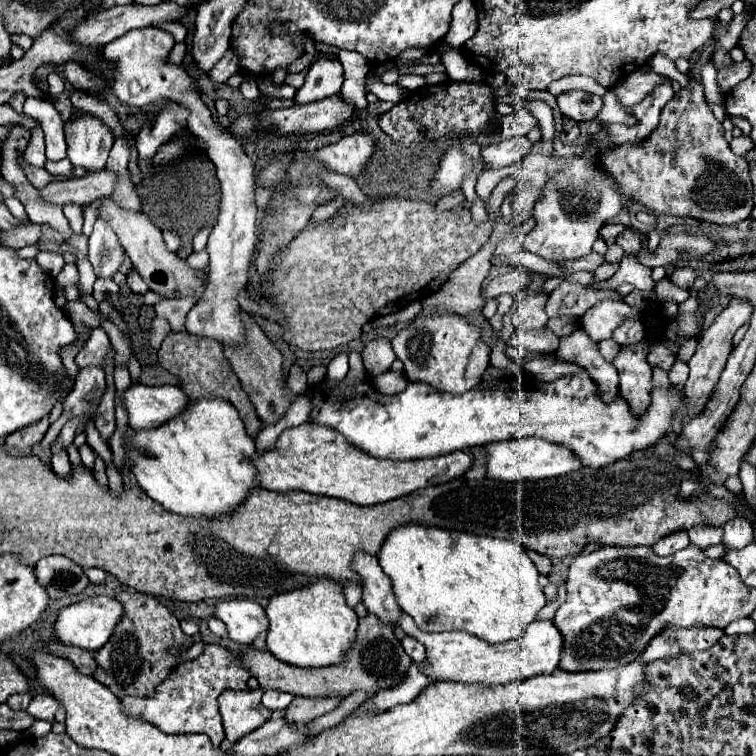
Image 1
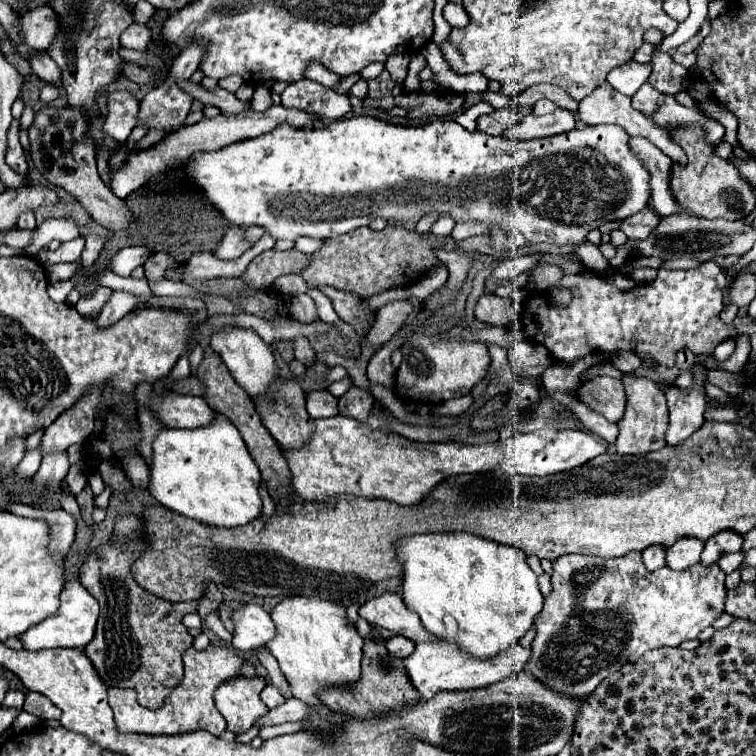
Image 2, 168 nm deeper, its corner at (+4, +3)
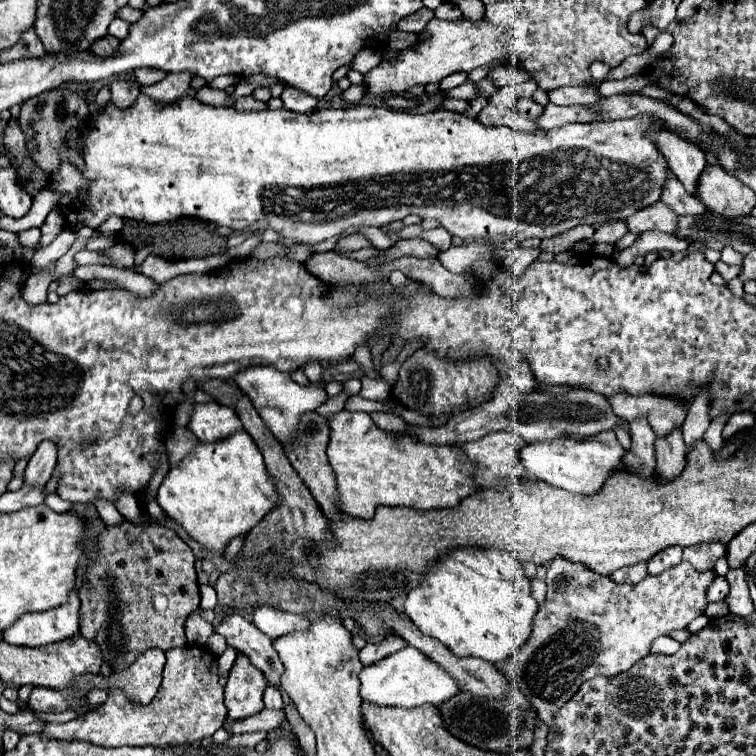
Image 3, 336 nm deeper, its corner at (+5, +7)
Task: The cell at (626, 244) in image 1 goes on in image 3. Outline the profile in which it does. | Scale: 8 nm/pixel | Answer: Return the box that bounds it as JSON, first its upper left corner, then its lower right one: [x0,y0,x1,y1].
[627,202,679,232]

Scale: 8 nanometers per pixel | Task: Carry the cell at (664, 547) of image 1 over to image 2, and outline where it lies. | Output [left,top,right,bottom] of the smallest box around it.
[642,544,666,570]

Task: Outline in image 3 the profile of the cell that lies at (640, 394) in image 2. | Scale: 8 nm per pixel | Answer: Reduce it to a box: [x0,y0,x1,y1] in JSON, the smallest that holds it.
[625,420,655,478]

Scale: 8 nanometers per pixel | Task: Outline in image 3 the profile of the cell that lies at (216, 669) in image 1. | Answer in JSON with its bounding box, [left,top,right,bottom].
[41,646,227,746]

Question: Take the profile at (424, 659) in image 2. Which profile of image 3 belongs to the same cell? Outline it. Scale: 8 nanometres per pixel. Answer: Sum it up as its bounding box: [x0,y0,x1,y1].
[361,646,459,708]

